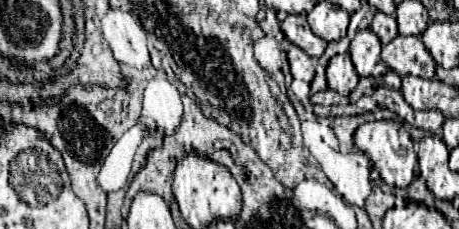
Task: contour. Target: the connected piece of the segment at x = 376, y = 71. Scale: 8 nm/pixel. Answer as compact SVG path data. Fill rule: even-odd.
M363 29L355 35L349 53L359 75L377 77L389 71L389 67L381 61L381 41L371 29Z

